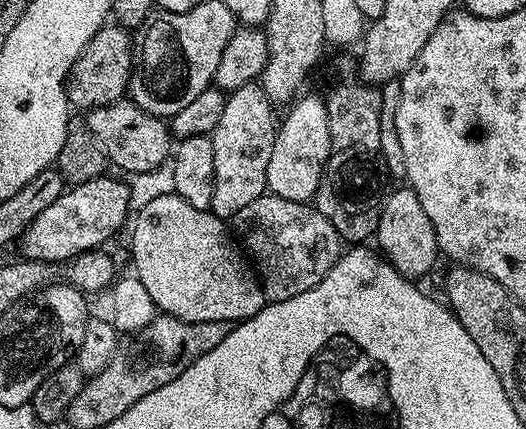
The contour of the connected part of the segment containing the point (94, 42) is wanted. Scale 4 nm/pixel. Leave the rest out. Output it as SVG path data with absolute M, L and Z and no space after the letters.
M108 22L89 38L85 50L73 62L67 75L67 102L72 109L103 108L124 99L131 83L133 67L133 36L128 29L115 22Z

